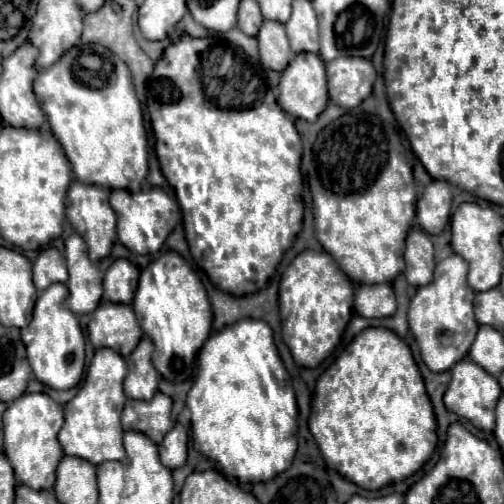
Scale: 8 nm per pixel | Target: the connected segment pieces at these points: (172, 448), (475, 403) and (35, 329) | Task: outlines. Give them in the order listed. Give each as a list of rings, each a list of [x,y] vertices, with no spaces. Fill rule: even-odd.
[[[176,423],[174,429],[168,431],[164,441],[158,445],[160,459],[168,469],[178,469],[186,463],[186,449],[188,449],[188,431],[180,423]]]
[[[462,359],[460,363],[456,363],[452,367],[452,381],[448,385],[448,391],[444,393],[444,405],[446,405],[446,409],[454,411],[456,415],[472,421],[474,427],[478,427],[482,431],[492,431],[494,429],[494,409],[496,409],[500,395],[502,395],[502,389],[494,375],[484,371],[474,361]]]
[[[54,283],[52,287],[44,289],[36,301],[30,325],[22,329],[22,341],[26,345],[32,373],[50,389],[72,389],[84,375],[84,335],[76,315],[64,305],[66,297],[68,289],[64,283]]]

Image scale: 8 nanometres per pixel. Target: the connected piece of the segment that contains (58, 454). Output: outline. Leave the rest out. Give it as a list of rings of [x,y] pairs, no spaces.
[[[24,393],[4,411],[4,453],[12,463],[14,475],[32,489],[52,489],[56,467],[64,457],[58,431],[64,425],[64,407],[46,393]]]

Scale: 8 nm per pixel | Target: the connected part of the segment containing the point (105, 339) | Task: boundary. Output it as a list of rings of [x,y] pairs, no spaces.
[[[100,303],[88,323],[88,337],[96,349],[108,347],[128,357],[142,339],[142,329],[130,305]]]

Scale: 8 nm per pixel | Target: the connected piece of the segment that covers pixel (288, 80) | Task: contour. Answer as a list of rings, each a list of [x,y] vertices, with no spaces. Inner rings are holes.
[[[308,53],[296,55],[294,61],[284,69],[278,89],[280,89],[278,103],[288,115],[292,115],[294,119],[304,119],[308,122],[316,121],[328,103],[326,69],[324,69],[324,61],[320,59],[320,55],[308,55]]]

